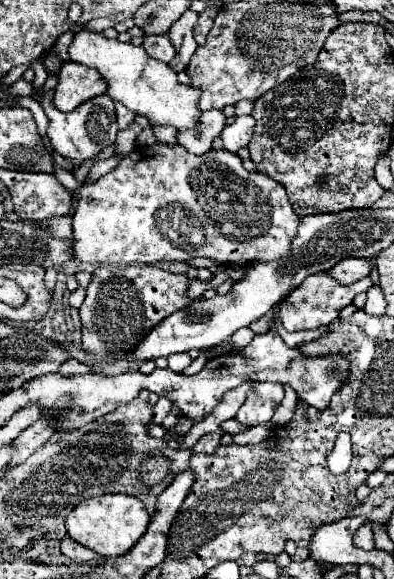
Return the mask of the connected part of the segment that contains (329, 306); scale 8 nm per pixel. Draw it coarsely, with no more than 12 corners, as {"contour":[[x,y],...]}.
{"contour":[[311,275],[279,305],[287,331],[331,325],[371,277]]}

